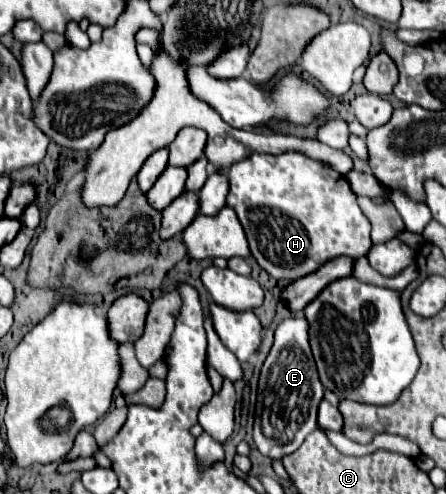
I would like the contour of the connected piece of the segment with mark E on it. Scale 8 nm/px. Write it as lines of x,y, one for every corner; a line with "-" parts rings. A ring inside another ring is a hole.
305,317
285,319
275,331
275,343
267,355
257,391
253,441
261,455
271,459
283,459
301,447
305,437
317,429
317,405
323,399
323,385
317,375
317,367
307,341

